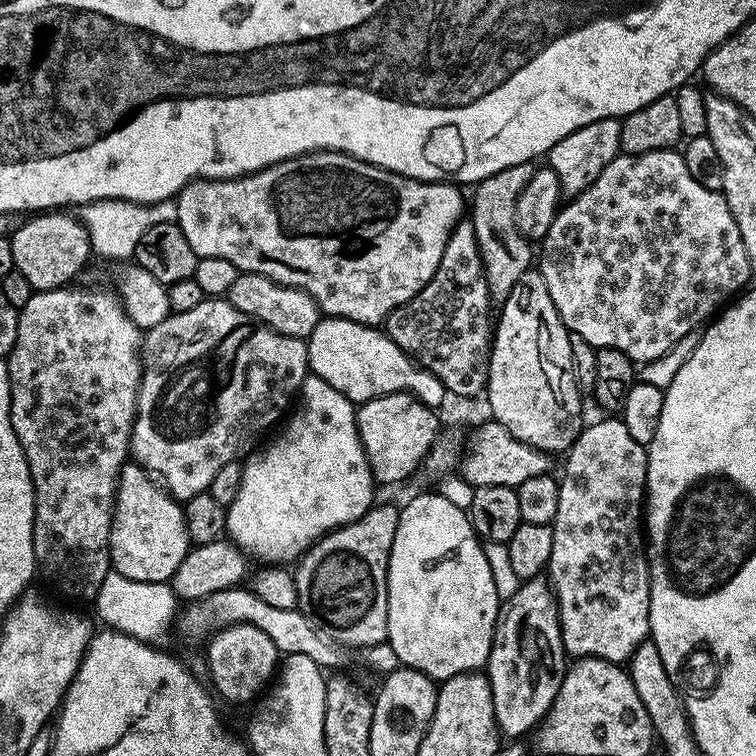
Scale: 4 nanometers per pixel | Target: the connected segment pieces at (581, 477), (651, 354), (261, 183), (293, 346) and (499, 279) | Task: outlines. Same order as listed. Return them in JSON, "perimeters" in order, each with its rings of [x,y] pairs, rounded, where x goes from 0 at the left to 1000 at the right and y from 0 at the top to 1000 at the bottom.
{"perimeters":[[[[799,553],[772,563],[745,604],[746,630],[739,631],[738,680],[730,687],[733,722],[722,766],[730,774],[741,813],[741,837],[753,869],[784,868],[824,880],[860,841],[860,770],[849,679],[854,672],[857,595],[839,585],[824,554]]],[[[877,196],[869,201],[843,206],[815,206],[812,214],[807,214],[807,220],[802,220],[802,225],[791,230],[791,235],[774,254],[755,261],[750,269],[739,276],[728,296],[726,307],[713,324],[712,358],[721,369],[728,394],[731,396],[733,405],[737,406],[738,415],[755,443],[770,447],[782,460],[820,463],[843,484],[858,481],[865,474],[881,470],[898,450],[907,447],[907,442],[922,438],[933,425],[946,419],[954,403],[967,398],[985,380],[983,376],[997,365],[997,357],[987,336],[987,325],[981,325],[981,310],[976,310],[976,294],[971,294],[971,283],[966,283],[966,272],[956,254],[934,251],[934,246],[925,243],[913,231],[913,225],[907,225],[907,214],[898,200]]],[[[406,201],[402,206],[358,217],[345,228],[312,233],[307,238],[255,238],[231,261],[233,295],[238,298],[241,310],[246,310],[251,325],[257,325],[261,340],[299,341],[299,347],[310,347],[310,352],[319,360],[347,362],[369,376],[405,384],[405,389],[415,394],[430,419],[446,418],[463,426],[503,431],[522,407],[542,399],[542,394],[548,394],[548,389],[553,389],[553,384],[558,384],[558,378],[563,378],[563,373],[574,368],[574,357],[579,357],[579,347],[585,347],[585,331],[590,331],[590,320],[601,299],[608,295],[616,280],[616,259],[608,254],[612,253],[597,241],[537,235],[483,212],[456,206],[452,201]]],[[[272,394],[267,399],[262,399],[262,405],[255,405],[251,410],[228,413],[217,425],[210,426],[209,430],[189,440],[189,462],[185,467],[189,492],[187,495],[183,526],[180,528],[180,556],[175,561],[175,591],[172,598],[176,607],[189,615],[202,628],[208,631],[220,630],[217,643],[233,661],[239,664],[249,663],[276,647],[280,634],[283,634],[287,624],[303,614],[302,603],[296,603],[296,598],[307,598],[307,603],[313,606],[315,610],[319,606],[327,604],[328,599],[345,586],[344,575],[358,561],[366,560],[365,562],[369,562],[372,560],[373,552],[382,544],[388,530],[393,528],[399,505],[410,496],[406,454],[394,447],[384,447],[382,444],[368,442],[361,434],[357,434],[357,442],[362,443],[347,444],[347,452],[328,452],[328,458],[323,458],[323,463],[320,463],[320,468],[315,474],[315,484],[312,484],[312,495],[310,495],[307,511],[304,511],[304,516],[296,519],[296,442],[320,423],[317,421],[319,417],[320,410],[311,407],[300,394]]],[[[704,214],[669,220],[669,225],[659,225],[659,230],[648,230],[648,235],[628,245],[626,254],[630,255],[622,259],[622,290],[627,299],[627,312],[632,315],[632,331],[646,374],[646,389],[656,399],[668,397],[675,384],[680,382],[685,368],[706,349],[705,319],[698,317],[690,306],[685,304],[681,278],[687,257],[709,225],[710,218]]]]}

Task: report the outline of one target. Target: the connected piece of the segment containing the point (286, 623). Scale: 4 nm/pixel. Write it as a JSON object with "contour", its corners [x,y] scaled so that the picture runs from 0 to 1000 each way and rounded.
{"contour":[[[328,775],[288,780],[287,784],[280,784],[269,794],[250,798],[245,804],[249,806],[245,810],[242,806],[235,815],[235,836],[238,831],[239,844],[250,847],[254,852],[269,853],[280,837],[302,831],[307,825],[329,825],[341,828],[347,839],[357,839],[357,849],[362,849],[362,854],[376,868],[405,865],[405,870],[411,870],[422,884],[430,886],[454,885],[450,882],[463,868],[462,858],[422,836],[401,810],[392,804],[366,807],[353,796],[347,796],[347,791],[341,791],[341,786],[336,786]]]}

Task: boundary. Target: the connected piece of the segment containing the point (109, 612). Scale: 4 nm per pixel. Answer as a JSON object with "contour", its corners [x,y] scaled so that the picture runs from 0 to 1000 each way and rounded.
{"contour":[[[152,754],[143,755],[140,765],[135,765],[124,795],[127,810],[138,824],[134,827],[192,849],[212,849],[206,847],[214,845],[226,831],[229,835],[235,815],[233,802],[235,792],[226,771],[177,770],[177,765],[167,765],[167,759],[156,759]]]}

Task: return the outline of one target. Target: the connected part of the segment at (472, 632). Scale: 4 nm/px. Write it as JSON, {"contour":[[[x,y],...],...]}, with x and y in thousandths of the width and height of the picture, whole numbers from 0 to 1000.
{"contour":[[[561,651],[557,656],[548,657],[540,668],[533,668],[529,672],[526,701],[521,701],[521,717],[513,739],[513,844],[511,851],[519,856],[521,865],[526,865],[529,878],[533,882],[553,886],[578,902],[594,899],[612,889],[636,888],[646,877],[646,866],[648,865],[663,798],[664,795],[659,791],[653,778],[653,763],[643,741],[640,720],[628,701],[624,700],[624,693],[619,688],[619,679],[610,668],[607,672],[593,656],[581,656],[577,651]]]}

